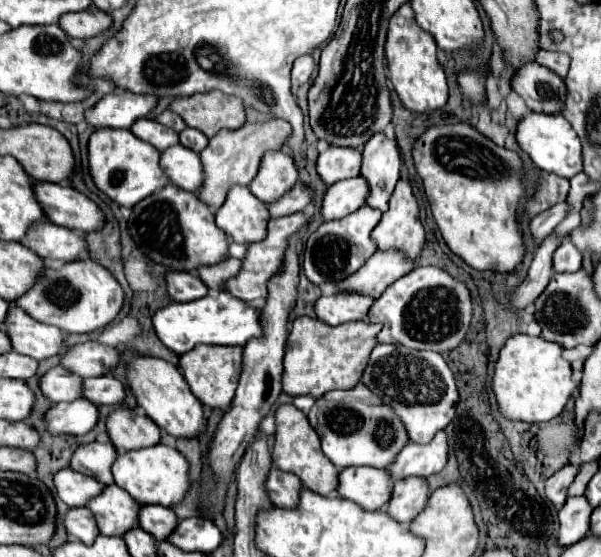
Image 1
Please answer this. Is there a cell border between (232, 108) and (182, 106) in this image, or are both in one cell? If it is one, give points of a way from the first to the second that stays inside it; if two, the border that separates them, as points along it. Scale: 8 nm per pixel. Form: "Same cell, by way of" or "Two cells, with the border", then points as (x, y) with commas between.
Same cell, by way of (193, 103)

